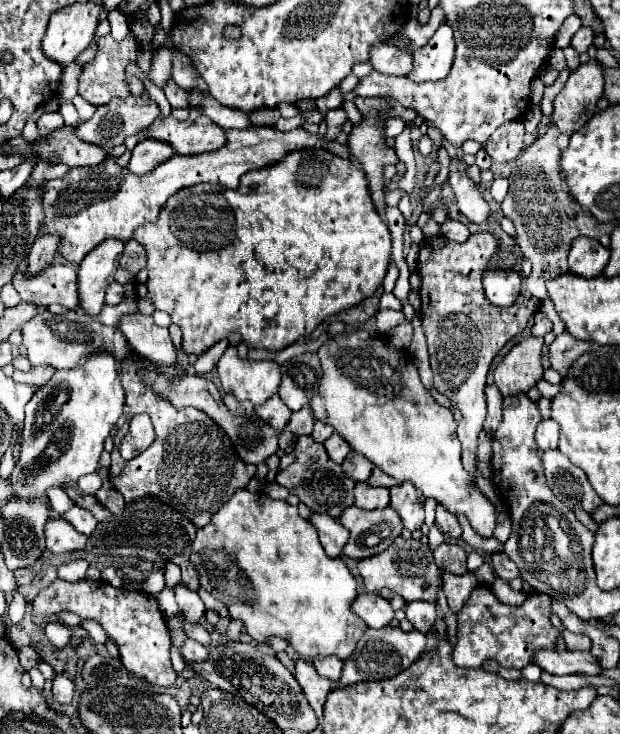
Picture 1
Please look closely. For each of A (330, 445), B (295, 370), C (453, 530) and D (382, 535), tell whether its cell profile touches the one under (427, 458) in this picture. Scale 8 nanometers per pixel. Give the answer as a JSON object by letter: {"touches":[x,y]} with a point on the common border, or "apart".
{"A":{"touches":[344,439]},"B":{"touches":[319,379]},"C":{"touches":[447,508]},"D":"apart"}

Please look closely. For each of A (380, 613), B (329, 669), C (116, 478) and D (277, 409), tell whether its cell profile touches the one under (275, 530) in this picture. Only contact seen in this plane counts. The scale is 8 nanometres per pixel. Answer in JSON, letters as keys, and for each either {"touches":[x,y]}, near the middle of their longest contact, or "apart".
{"A":{"touches":[356,614]},"B":{"touches":[327,656]},"C":{"touches":[222,506]},"D":"apart"}

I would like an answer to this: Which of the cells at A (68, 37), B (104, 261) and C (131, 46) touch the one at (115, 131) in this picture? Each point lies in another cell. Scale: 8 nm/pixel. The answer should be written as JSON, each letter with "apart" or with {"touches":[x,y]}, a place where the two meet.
{"A":"apart","B":"apart","C":{"touches":[114,99]}}

